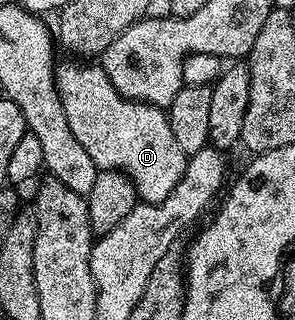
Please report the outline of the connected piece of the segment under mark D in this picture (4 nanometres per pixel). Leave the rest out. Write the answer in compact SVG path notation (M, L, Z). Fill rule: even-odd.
M94 61L59 62L54 68L58 104L64 109L72 137L84 145L95 167L104 171L123 171L132 181L139 200L159 203L176 189L188 156L172 133L169 114L156 105L124 97L108 81L106 71Z

